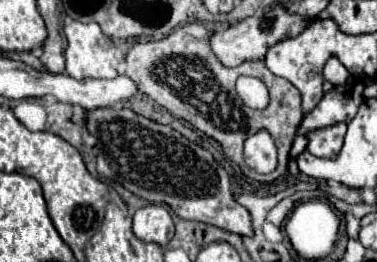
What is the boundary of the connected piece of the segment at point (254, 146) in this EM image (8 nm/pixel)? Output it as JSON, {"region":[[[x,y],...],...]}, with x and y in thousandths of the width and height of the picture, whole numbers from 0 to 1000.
{"region":[[[684,500],[647,538],[647,615],[679,660],[721,660],[732,645],[732,576],[721,576],[721,523],[711,500]]]}

